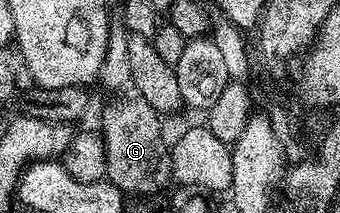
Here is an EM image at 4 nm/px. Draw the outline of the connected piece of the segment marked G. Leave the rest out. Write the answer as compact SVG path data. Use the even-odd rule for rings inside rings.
M114 21L104 53L100 76L102 83L102 128L100 134L106 143L106 179L117 185L127 196L154 195L171 182L171 152L162 136L160 114L148 105L144 93L132 81L132 64L128 62L128 39L131 32L125 22Z

